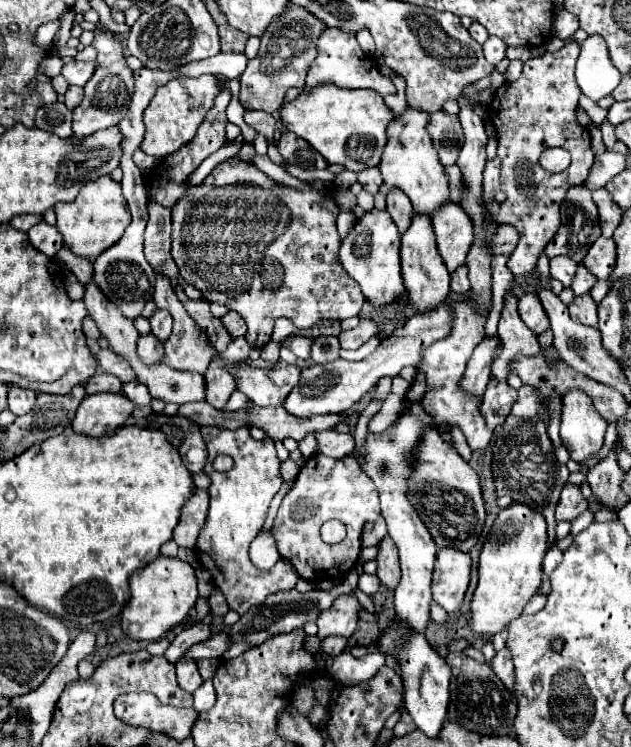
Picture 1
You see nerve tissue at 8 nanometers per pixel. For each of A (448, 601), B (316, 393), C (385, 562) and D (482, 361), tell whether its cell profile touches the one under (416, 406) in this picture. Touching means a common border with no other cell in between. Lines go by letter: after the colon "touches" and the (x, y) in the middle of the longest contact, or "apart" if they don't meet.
A: touches (431, 575)
B: touches (442, 337)
C: touches (399, 560)
D: touches (463, 374)

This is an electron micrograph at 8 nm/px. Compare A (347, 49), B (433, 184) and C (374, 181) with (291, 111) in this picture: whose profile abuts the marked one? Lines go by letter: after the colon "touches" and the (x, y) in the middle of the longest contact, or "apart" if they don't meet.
A: touches (345, 88)
B: touches (386, 141)
C: touches (368, 168)

